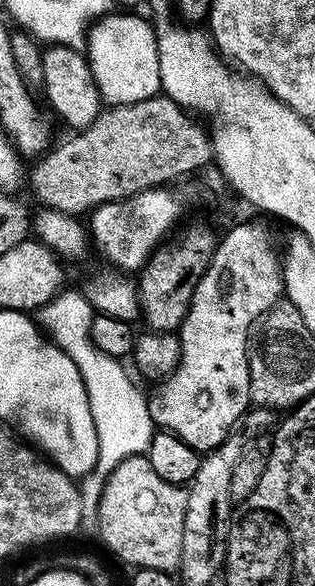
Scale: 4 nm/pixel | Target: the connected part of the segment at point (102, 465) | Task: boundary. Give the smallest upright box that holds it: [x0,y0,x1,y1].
[35,289,155,532]

